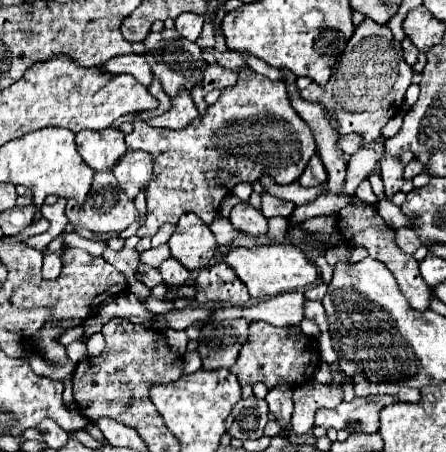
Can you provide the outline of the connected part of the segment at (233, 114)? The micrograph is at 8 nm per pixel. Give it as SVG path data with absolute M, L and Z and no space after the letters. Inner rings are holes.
M252 67L240 69L238 83L234 87L226 87L220 99L208 107L206 115L198 115L186 129L160 129L150 127L144 121L136 121L132 125L134 131L126 135L126 147L148 151L156 159L154 177L146 187L148 217L146 223L136 231L138 237L152 237L162 223L176 223L186 211L196 213L200 219L204 219L206 225L210 225L218 217L220 201L236 183L254 183L262 173L272 175L280 185L294 183L300 179L304 167L314 155L314 137L308 125L292 109L286 85L282 81L270 81L268 77L262 77L260 73L252 71Z

